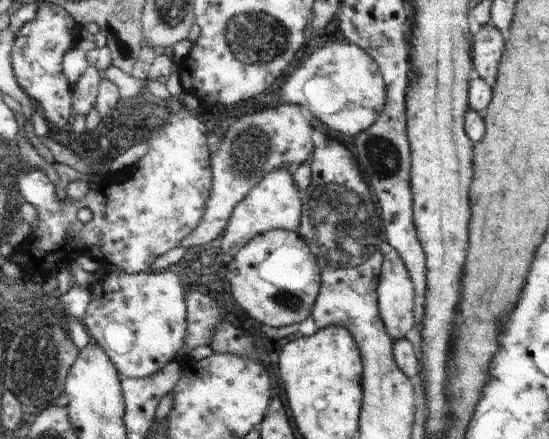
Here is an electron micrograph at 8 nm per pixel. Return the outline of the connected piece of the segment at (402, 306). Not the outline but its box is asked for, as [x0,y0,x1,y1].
[377,245,415,343]

